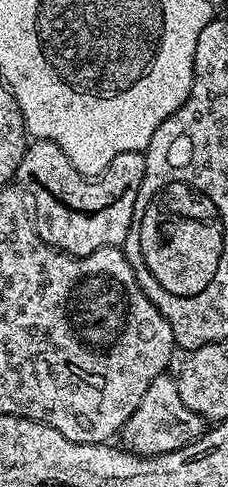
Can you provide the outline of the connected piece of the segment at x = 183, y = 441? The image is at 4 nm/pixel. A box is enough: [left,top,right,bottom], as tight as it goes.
[119,372,206,457]

